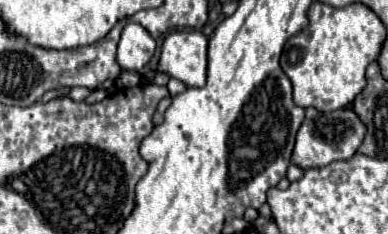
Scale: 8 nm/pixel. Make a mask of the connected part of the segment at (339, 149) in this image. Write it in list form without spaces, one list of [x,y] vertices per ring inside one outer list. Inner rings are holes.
[[[309,107],[305,111],[305,121],[297,133],[297,143],[295,143],[295,151],[293,151],[293,163],[297,163],[303,169],[311,169],[311,167],[323,167],[329,165],[331,161],[337,159],[351,159],[359,145],[365,139],[365,125],[361,121],[361,117],[351,109],[337,109],[337,111],[319,111],[315,107]],[[337,123],[345,123],[345,131],[343,135],[337,135]]]

